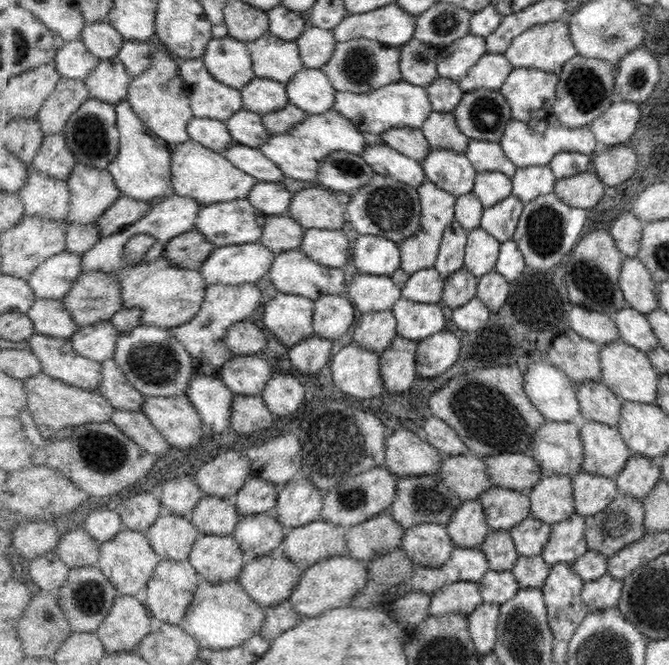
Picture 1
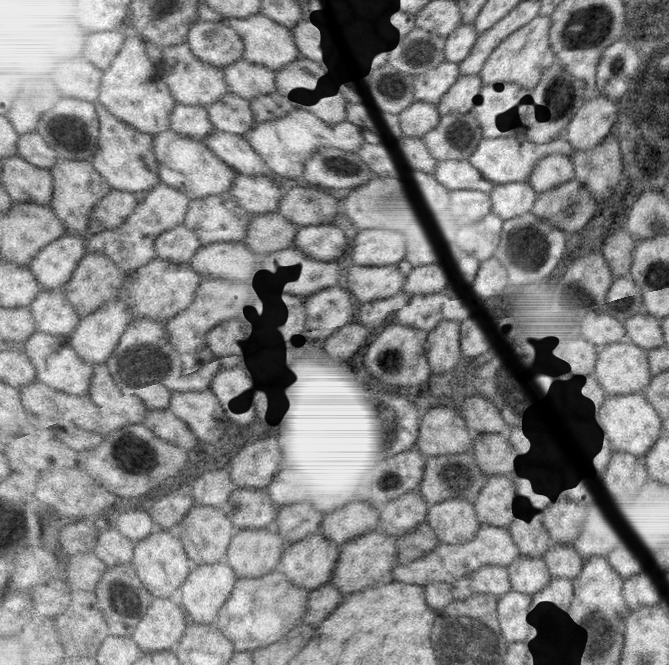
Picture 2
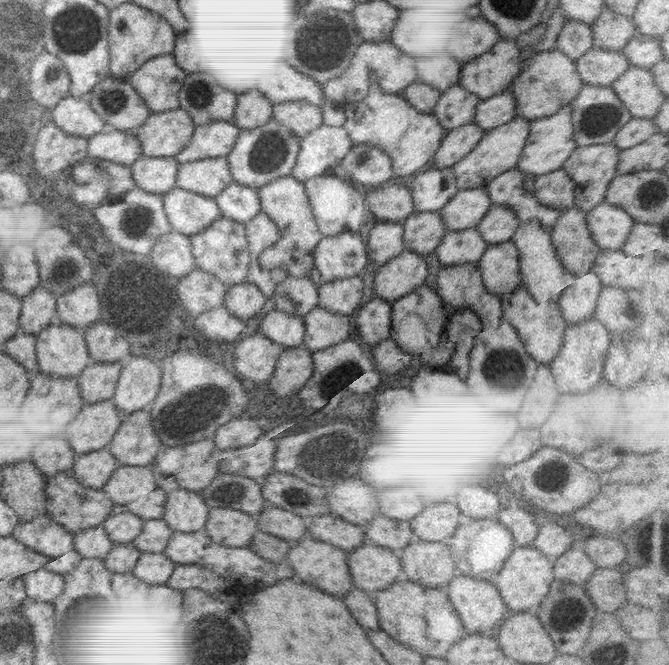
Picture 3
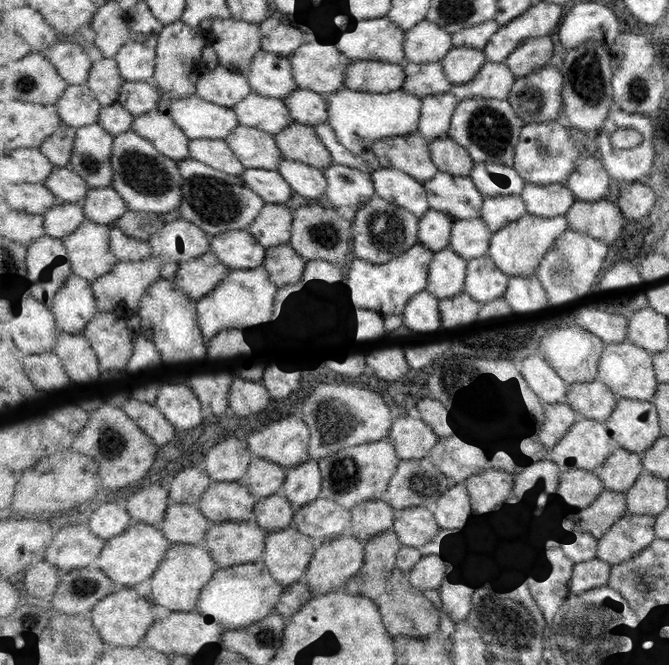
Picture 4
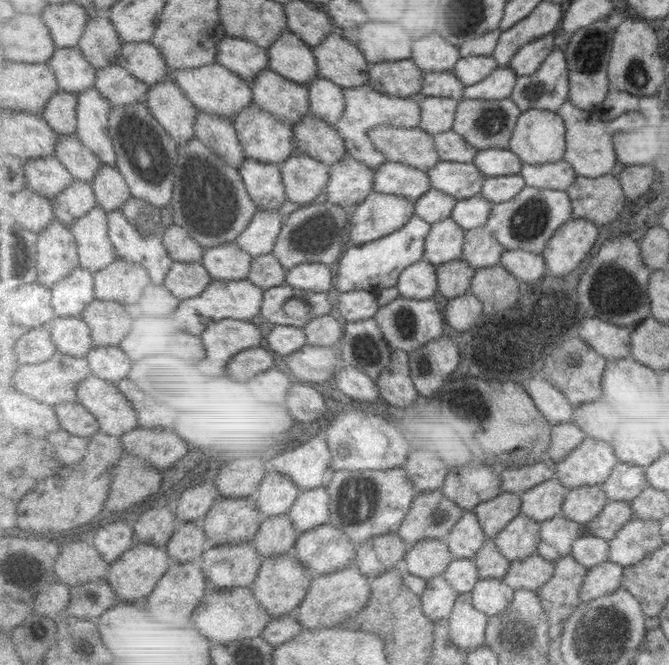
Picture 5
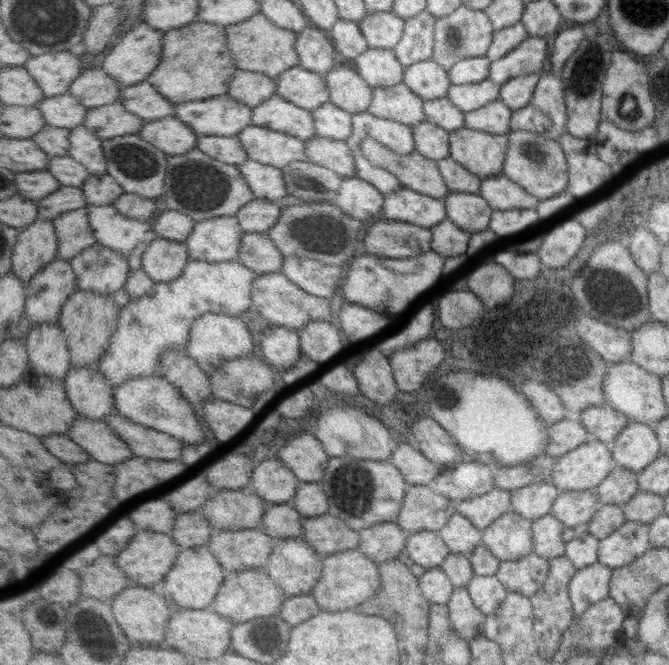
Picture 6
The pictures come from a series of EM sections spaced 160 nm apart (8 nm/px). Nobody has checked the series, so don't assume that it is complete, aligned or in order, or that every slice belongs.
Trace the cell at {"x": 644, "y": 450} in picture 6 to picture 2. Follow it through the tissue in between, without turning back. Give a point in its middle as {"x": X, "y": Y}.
{"x": 633, "y": 424}

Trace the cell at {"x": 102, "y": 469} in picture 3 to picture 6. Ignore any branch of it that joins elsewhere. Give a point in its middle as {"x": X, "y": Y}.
{"x": 576, "y": 508}

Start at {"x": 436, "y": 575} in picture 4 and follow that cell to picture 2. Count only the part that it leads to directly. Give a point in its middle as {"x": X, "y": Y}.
{"x": 495, "y": 581}

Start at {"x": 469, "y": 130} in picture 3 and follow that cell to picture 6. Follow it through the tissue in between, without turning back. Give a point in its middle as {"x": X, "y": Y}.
{"x": 266, "y": 179}

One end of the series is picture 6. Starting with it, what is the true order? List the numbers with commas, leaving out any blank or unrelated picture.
6, 5, 4, 1, 2, 3

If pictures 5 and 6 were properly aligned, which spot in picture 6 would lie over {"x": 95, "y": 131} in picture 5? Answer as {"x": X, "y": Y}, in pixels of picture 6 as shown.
{"x": 81, "y": 150}

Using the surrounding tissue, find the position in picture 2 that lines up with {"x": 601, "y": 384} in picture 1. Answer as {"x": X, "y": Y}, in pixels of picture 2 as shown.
{"x": 592, "y": 386}

